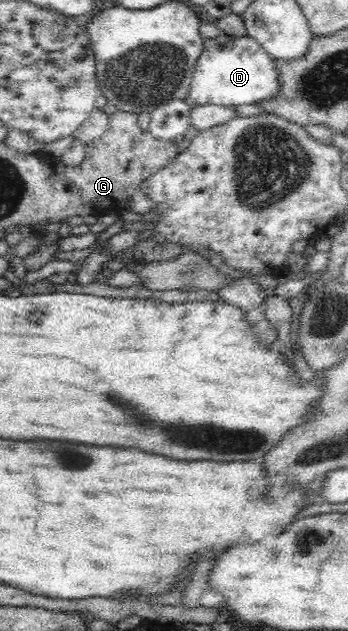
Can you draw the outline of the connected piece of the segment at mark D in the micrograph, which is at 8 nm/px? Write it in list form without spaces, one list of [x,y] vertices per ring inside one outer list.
[[[219,34],[215,38],[203,39],[202,51],[200,51],[193,71],[189,93],[184,100],[190,108],[204,104],[236,107],[236,105],[250,105],[250,103],[270,99],[270,97],[278,94],[278,89],[278,72],[274,70],[272,58],[256,40],[246,35],[234,37],[228,34]]]

